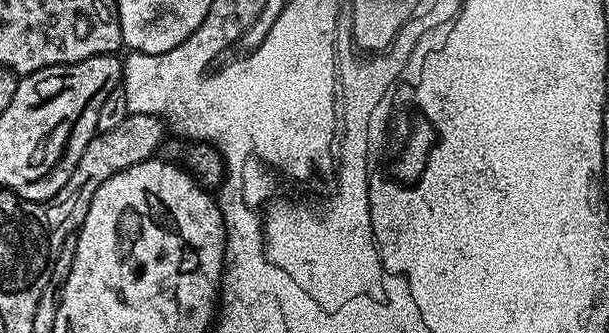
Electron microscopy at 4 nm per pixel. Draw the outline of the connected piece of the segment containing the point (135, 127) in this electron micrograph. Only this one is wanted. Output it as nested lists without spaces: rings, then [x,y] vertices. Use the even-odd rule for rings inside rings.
[[[128,113],[126,120],[117,124],[113,132],[96,133],[95,137],[89,140],[77,168],[73,168],[73,176],[69,176],[69,180],[65,180],[63,185],[65,188],[85,188],[85,190],[77,190],[79,194],[83,192],[83,200],[79,202],[83,202],[81,208],[84,214],[89,212],[89,204],[93,196],[97,196],[97,188],[101,188],[101,184],[105,184],[109,176],[116,174],[118,170],[133,168],[133,164],[150,162],[158,155],[155,153],[163,142],[163,126],[165,126],[164,119],[158,114]],[[73,177],[77,178],[77,184],[73,184]],[[87,190],[89,194],[85,194]]]

